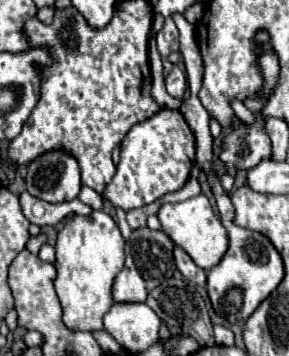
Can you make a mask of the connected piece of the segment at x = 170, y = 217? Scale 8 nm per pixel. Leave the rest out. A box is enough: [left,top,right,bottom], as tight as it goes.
[157,194,229,270]

